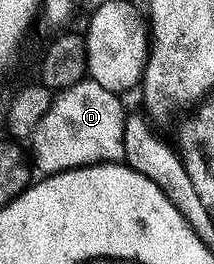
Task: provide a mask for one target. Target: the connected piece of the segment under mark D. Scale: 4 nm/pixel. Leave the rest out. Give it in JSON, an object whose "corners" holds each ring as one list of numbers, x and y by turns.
{"corners":[[84,77,79,83,69,88,60,90,54,96,49,105,49,111,45,117,41,117,41,125,30,137,30,154,33,156,33,163,43,170,43,173,50,172,51,167,51,143,71,143,63,147,59,155,64,159,64,164,90,165,103,161,119,161,123,158,123,120,125,110,119,104,120,96,114,91,105,89,94,83,89,77]]}

